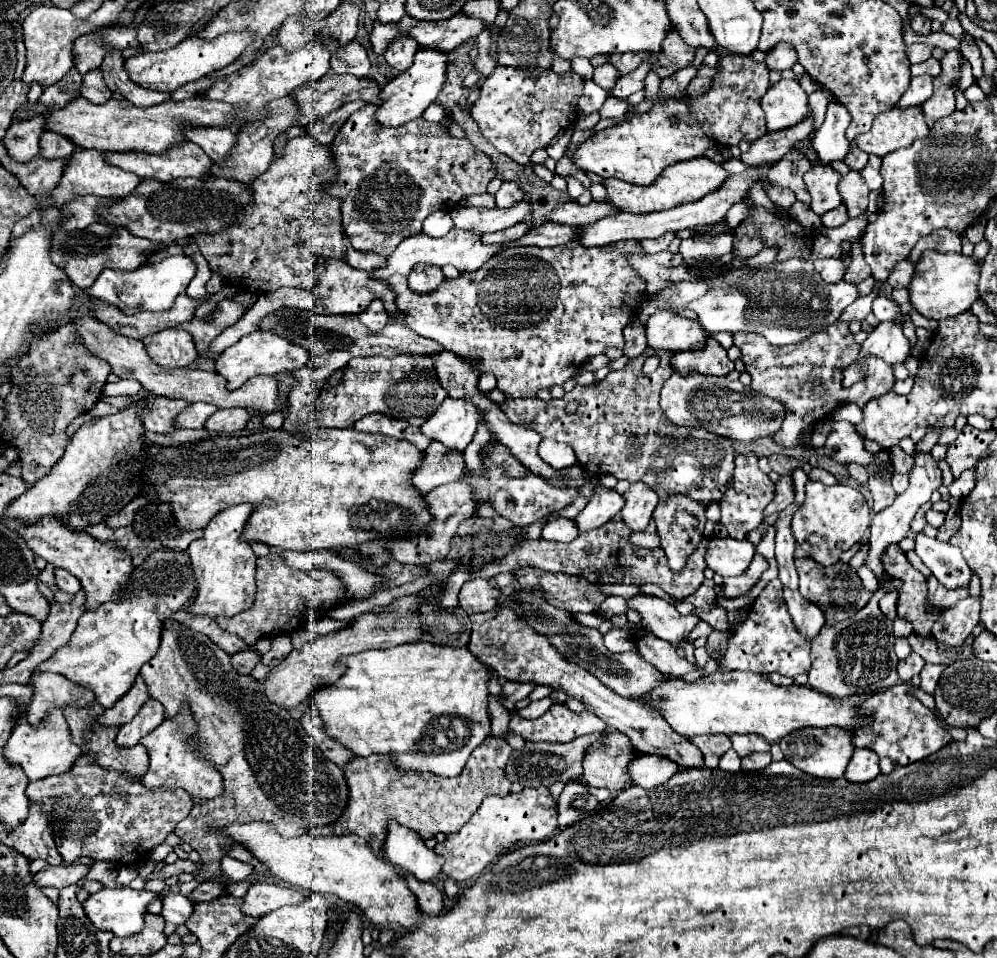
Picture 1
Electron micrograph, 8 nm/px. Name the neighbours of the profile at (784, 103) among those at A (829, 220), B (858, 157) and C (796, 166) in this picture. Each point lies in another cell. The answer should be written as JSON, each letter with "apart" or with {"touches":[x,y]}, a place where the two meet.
{"A":"apart","B":"apart","C":"apart"}

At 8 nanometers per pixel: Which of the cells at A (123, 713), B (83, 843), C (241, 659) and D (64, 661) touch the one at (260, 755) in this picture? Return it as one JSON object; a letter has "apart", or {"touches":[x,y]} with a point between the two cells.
{"A":{"touches":[145,685]},"B":{"touches":[184,817]},"C":{"touches":[236,669]},"D":{"touches":[158,647]}}

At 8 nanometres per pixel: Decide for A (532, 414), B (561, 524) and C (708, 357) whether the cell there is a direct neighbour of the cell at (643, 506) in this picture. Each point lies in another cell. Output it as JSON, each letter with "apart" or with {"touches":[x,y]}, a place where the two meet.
{"A":{"touches":[648,486]},"B":"apart","C":"apart"}

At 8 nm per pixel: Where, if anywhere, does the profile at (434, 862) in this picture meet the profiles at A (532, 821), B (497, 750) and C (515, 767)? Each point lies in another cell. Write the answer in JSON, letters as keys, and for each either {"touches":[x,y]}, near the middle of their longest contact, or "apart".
{"A":{"touches":[441,857]},"B":{"touches":[402,826]},"C":"apart"}

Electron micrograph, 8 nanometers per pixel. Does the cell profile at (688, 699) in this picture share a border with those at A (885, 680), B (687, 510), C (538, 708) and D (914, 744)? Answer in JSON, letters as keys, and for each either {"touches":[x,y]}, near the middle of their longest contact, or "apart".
{"A":{"touches":[829,694]},"B":"apart","C":"apart","D":{"touches":[860,717]}}

